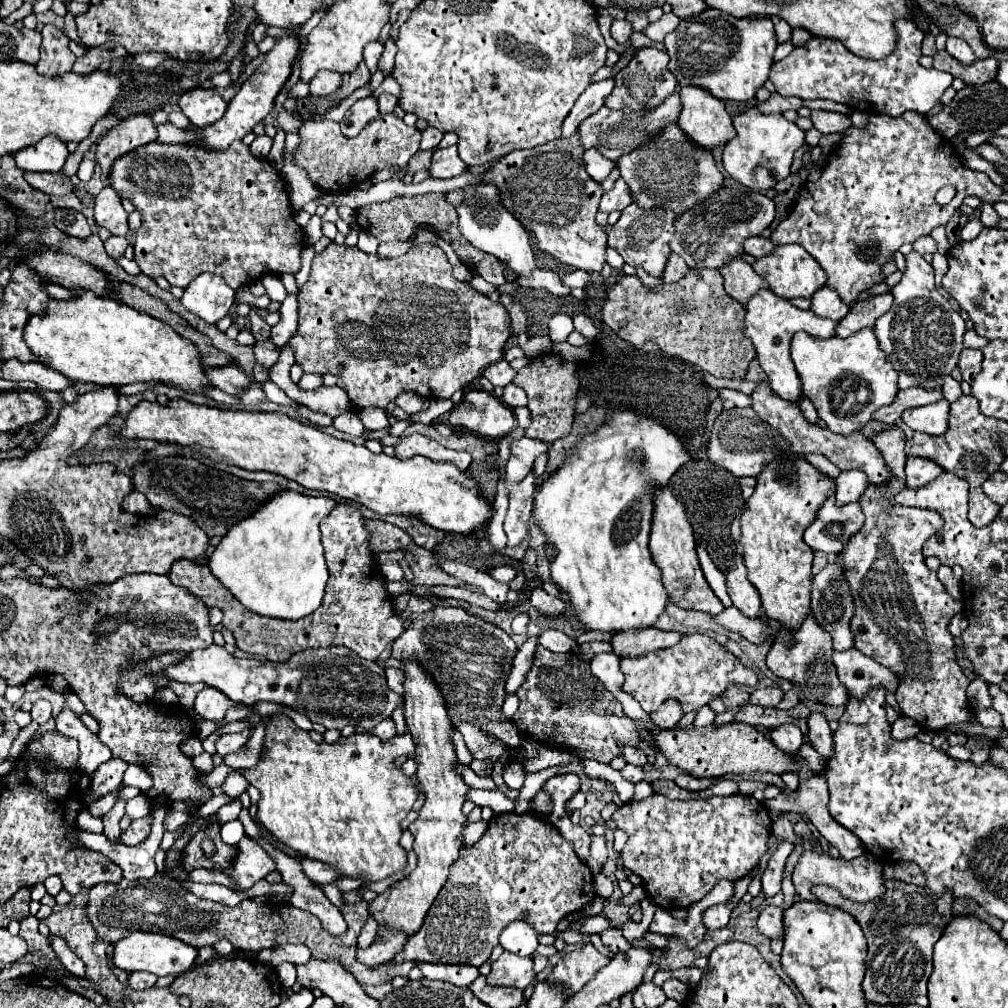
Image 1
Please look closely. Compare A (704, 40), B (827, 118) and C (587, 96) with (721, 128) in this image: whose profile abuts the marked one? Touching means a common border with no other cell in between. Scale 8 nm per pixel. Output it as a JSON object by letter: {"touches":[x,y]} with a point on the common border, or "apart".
{"A":{"touches":[705,89]},"B":"apart","C":"apart"}

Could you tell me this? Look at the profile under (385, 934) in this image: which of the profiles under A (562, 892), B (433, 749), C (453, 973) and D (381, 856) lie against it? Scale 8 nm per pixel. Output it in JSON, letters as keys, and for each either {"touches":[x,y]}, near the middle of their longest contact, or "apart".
{"A":{"touches":[400,951]},"B":{"touches":[394,930]},"C":"apart","D":"apart"}

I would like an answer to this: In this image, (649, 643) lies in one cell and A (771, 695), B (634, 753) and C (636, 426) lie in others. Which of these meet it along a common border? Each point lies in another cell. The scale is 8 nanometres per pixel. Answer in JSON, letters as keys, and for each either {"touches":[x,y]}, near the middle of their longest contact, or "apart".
{"A":"apart","B":"apart","C":{"touches":[633,630]}}

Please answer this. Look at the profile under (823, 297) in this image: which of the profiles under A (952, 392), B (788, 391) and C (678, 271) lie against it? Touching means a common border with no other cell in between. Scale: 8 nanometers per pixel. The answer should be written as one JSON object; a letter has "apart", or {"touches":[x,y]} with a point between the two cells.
{"A":"apart","B":{"touches":[822,317]},"C":"apart"}

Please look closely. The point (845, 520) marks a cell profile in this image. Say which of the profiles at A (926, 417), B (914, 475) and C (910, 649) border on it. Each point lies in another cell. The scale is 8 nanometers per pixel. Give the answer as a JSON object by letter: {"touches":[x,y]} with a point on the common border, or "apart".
{"A":"apart","B":"apart","C":{"touches":[857,530]}}

